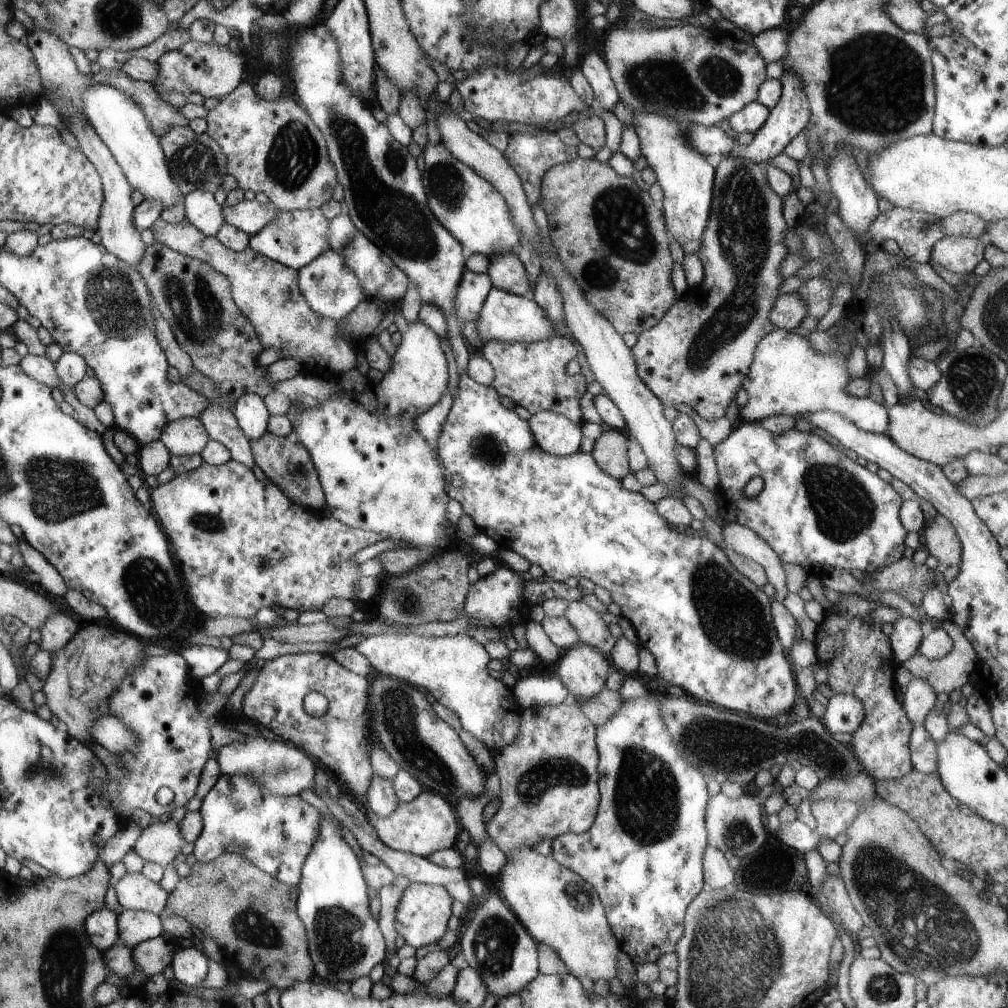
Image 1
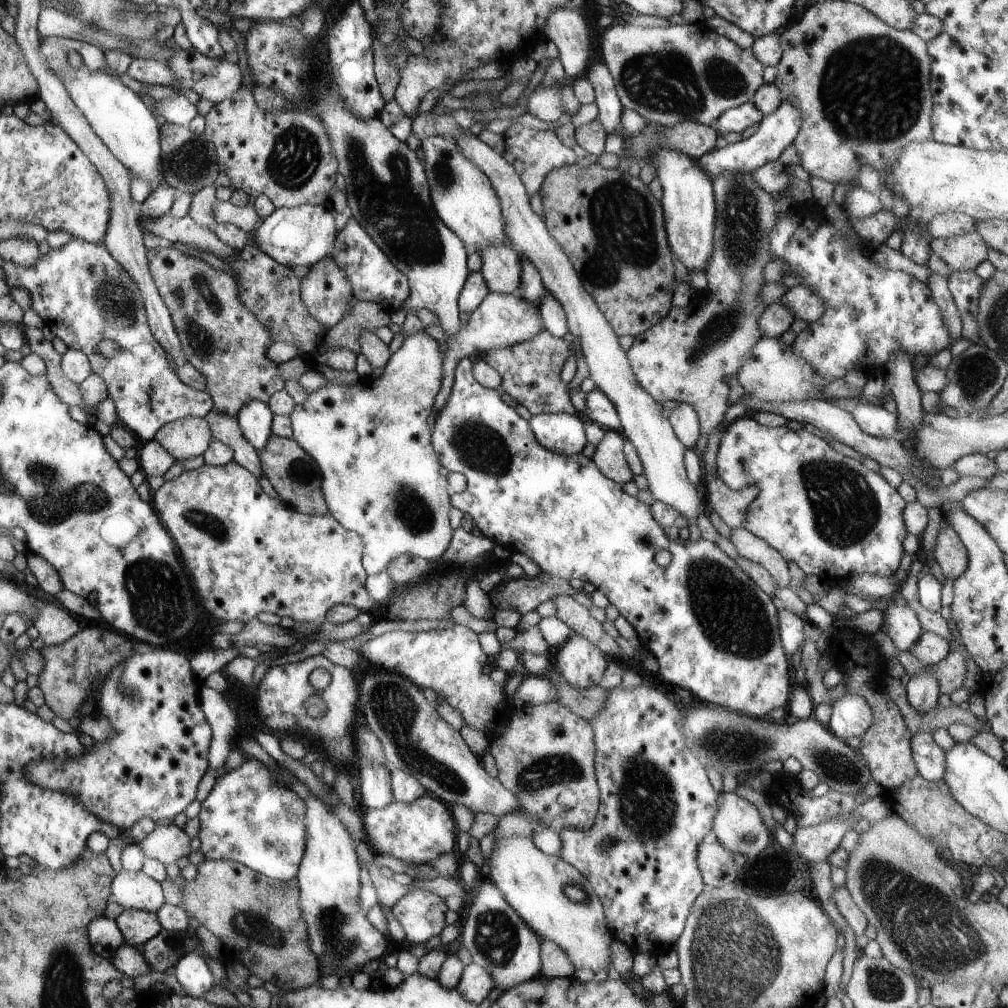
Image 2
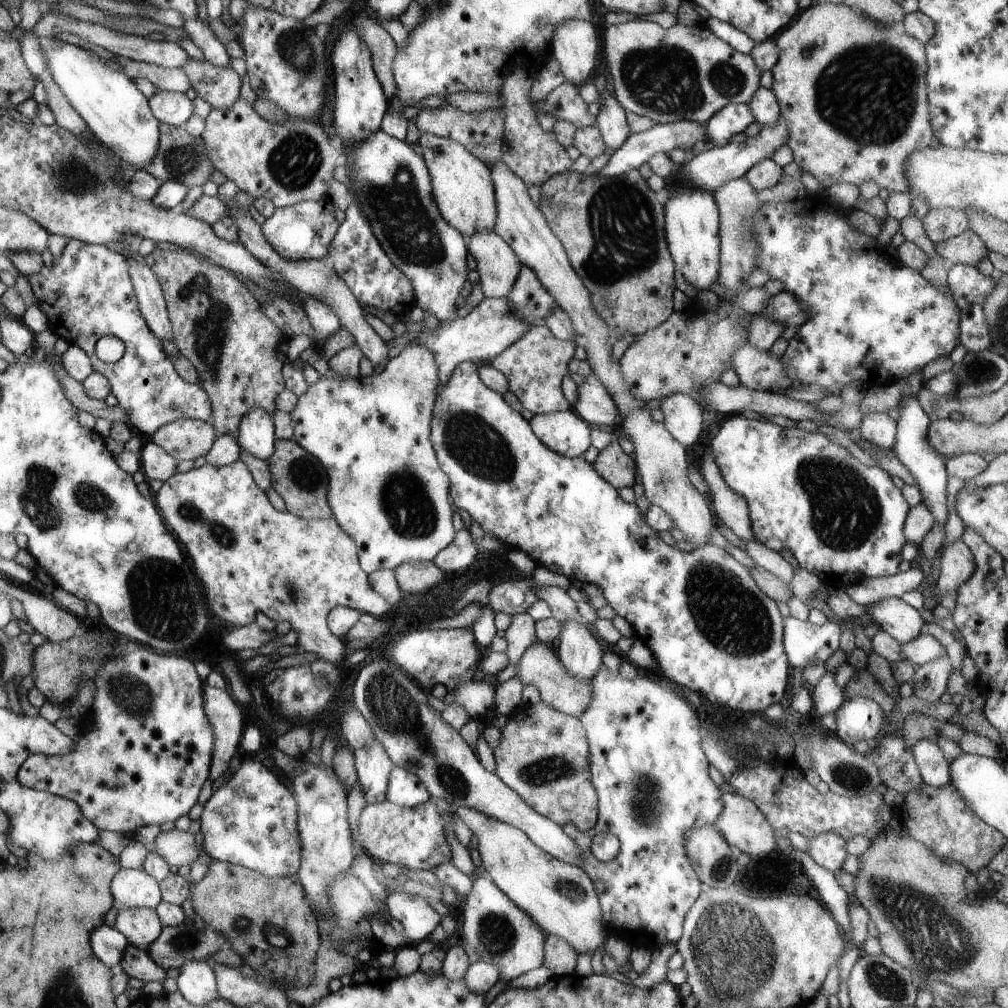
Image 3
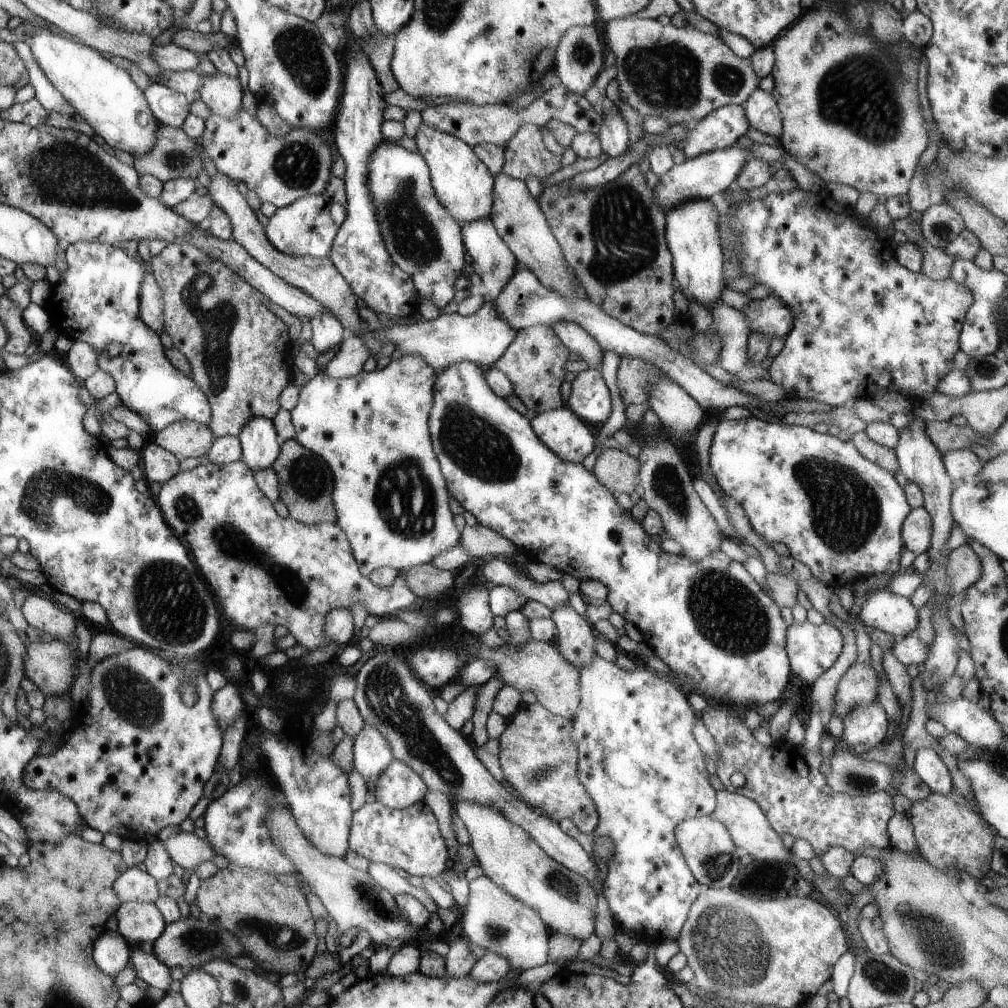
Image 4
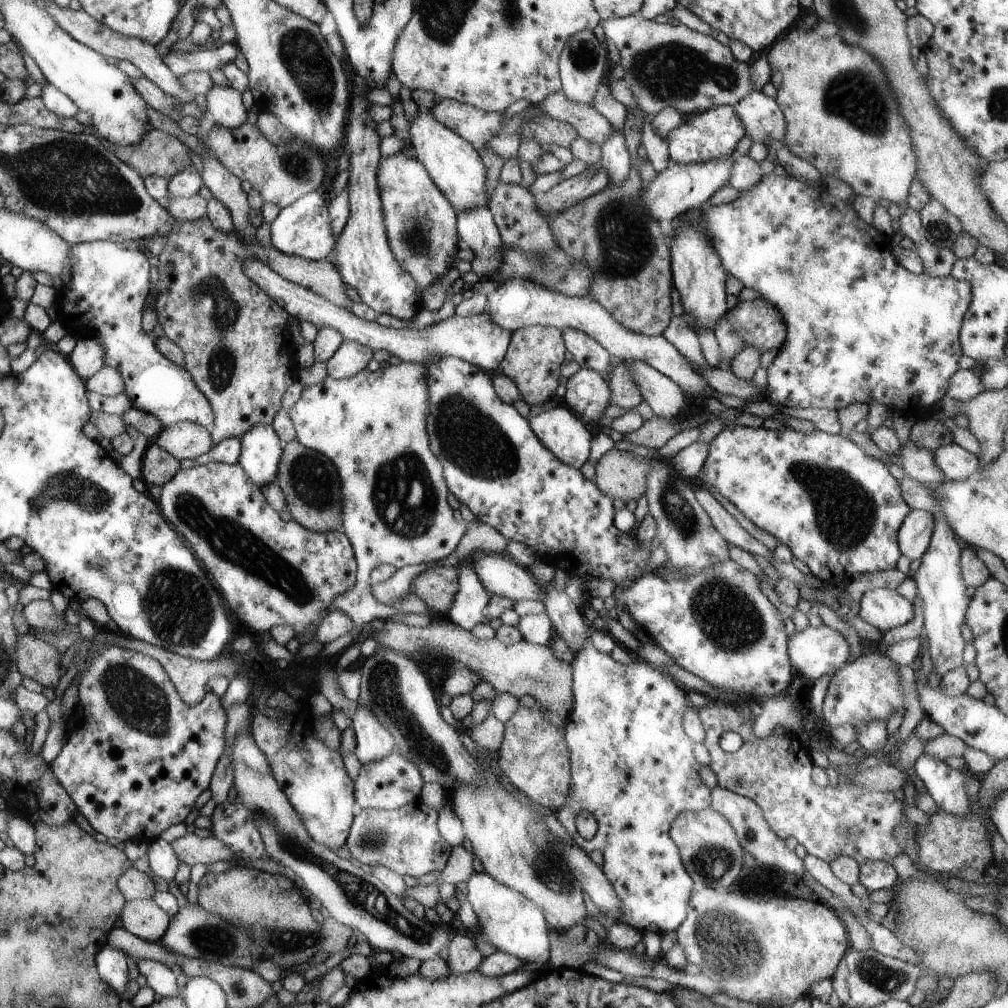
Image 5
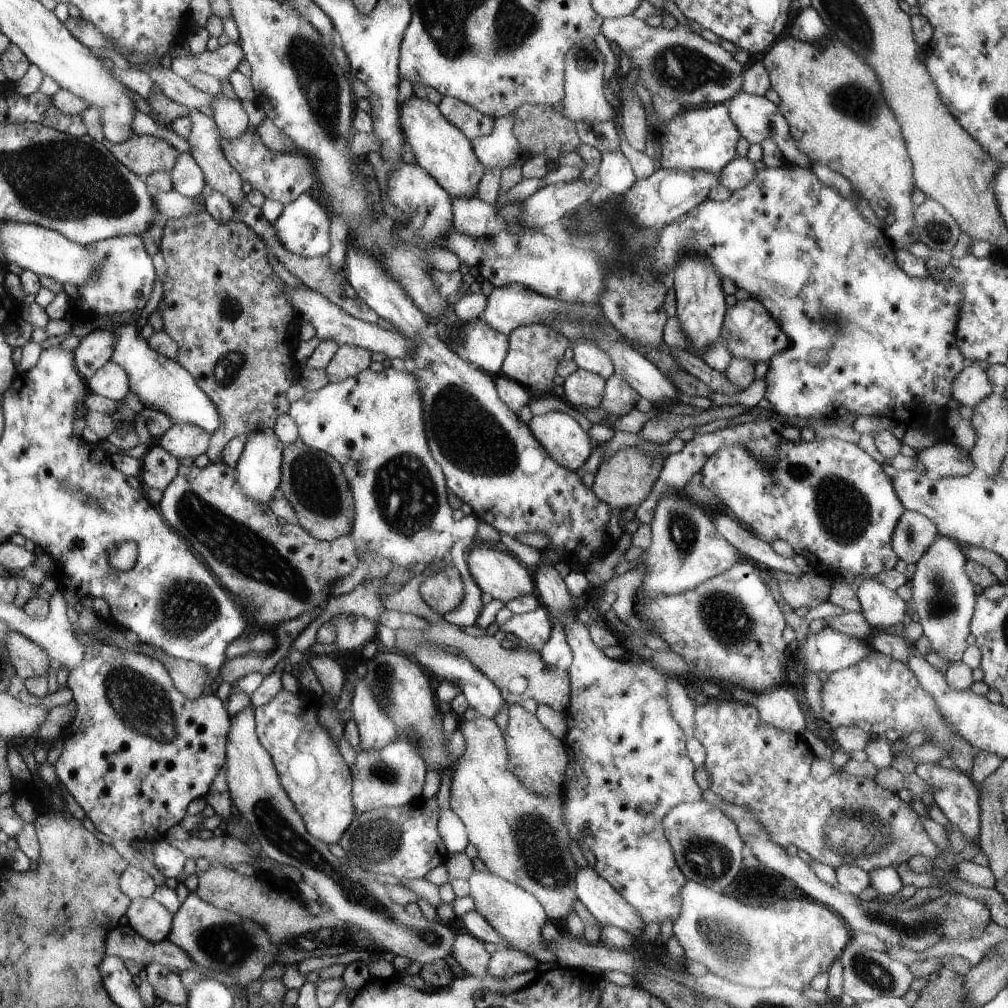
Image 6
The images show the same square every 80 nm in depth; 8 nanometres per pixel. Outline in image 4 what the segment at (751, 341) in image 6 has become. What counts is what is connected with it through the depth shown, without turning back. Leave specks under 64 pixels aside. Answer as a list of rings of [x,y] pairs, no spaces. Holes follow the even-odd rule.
[[[774,295],[764,299],[752,299],[742,312],[748,319],[751,332],[760,331],[772,338],[786,336],[794,326],[792,309]]]

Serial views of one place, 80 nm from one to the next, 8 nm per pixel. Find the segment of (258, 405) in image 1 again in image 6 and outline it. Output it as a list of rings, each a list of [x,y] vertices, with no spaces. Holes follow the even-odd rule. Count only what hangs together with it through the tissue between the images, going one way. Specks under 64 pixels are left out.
[[[273,429],[266,431],[254,430],[244,439],[244,448],[237,462],[236,470],[243,493],[259,503],[269,502],[281,486],[281,466],[284,460],[285,444],[277,437]]]

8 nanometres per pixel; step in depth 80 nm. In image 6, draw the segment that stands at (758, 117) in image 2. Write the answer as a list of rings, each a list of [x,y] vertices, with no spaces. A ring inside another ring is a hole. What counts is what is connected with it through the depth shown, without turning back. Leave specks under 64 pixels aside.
[[[728,103],[717,105],[707,105],[689,109],[682,108],[672,121],[668,123],[659,122],[658,116],[653,110],[653,114],[648,117],[648,130],[655,134],[660,140],[664,155],[661,161],[662,169],[694,170],[700,169],[705,171],[714,171],[720,173],[721,170],[736,156],[736,144],[740,140],[740,131],[730,118]]]

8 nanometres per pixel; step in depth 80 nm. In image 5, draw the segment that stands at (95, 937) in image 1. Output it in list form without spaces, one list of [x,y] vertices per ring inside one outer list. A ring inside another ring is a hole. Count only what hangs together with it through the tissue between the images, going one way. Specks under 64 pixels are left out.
[[[106,944],[96,956],[97,970],[100,972],[102,980],[120,995],[124,988],[128,986],[128,958],[117,947]]]

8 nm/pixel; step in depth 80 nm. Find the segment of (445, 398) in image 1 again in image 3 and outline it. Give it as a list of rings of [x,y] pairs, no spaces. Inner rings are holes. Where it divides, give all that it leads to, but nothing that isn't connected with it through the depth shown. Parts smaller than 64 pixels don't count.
[[[486,297],[484,298],[484,300],[480,301],[476,306],[474,306],[474,308],[472,309],[472,311],[468,314],[468,316],[466,316],[465,318],[461,318],[461,317],[458,317],[455,315],[455,317],[451,320],[451,321],[448,321],[447,323],[440,323],[440,328],[438,328],[438,330],[436,330],[436,332],[432,332],[432,334],[430,334],[430,332],[426,329],[426,327],[424,326],[423,322],[420,322],[421,325],[424,327],[424,330],[419,334],[419,336],[417,338],[415,338],[414,342],[418,342],[420,344],[424,344],[424,346],[427,346],[431,351],[433,351],[434,353],[434,358],[436,359],[437,361],[437,367],[438,367],[438,370],[440,371],[440,381],[439,381],[439,386],[440,388],[444,387],[447,382],[449,381],[449,378],[450,376],[452,376],[452,372],[454,372],[454,369],[458,366],[458,364],[460,364],[461,362],[464,362],[464,361],[474,361],[477,365],[479,364],[488,364],[491,362],[491,360],[497,355],[497,354],[500,354],[503,350],[506,350],[506,347],[509,347],[511,344],[514,344],[514,342],[516,342],[519,338],[522,338],[522,335],[523,334],[526,334],[526,331],[532,326],[531,322],[530,321],[527,321],[526,319],[521,319],[511,308],[510,308],[511,304],[509,303],[509,300],[508,299],[503,299],[502,297]]]

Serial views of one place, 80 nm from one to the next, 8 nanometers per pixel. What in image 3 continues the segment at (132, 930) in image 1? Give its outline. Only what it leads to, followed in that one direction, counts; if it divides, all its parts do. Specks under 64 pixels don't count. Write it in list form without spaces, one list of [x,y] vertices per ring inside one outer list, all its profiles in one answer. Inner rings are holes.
[[[120,908],[114,926],[128,939],[129,944],[148,951],[148,946],[161,936],[164,924],[155,909]]]

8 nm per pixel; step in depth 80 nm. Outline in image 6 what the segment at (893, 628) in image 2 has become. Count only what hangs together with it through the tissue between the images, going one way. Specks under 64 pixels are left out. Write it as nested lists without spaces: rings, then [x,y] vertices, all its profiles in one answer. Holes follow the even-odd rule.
[[[872,579],[863,581],[857,597],[861,604],[861,613],[874,630],[885,630],[897,625],[910,623],[911,617],[906,610],[906,603],[896,591],[886,588]]]

